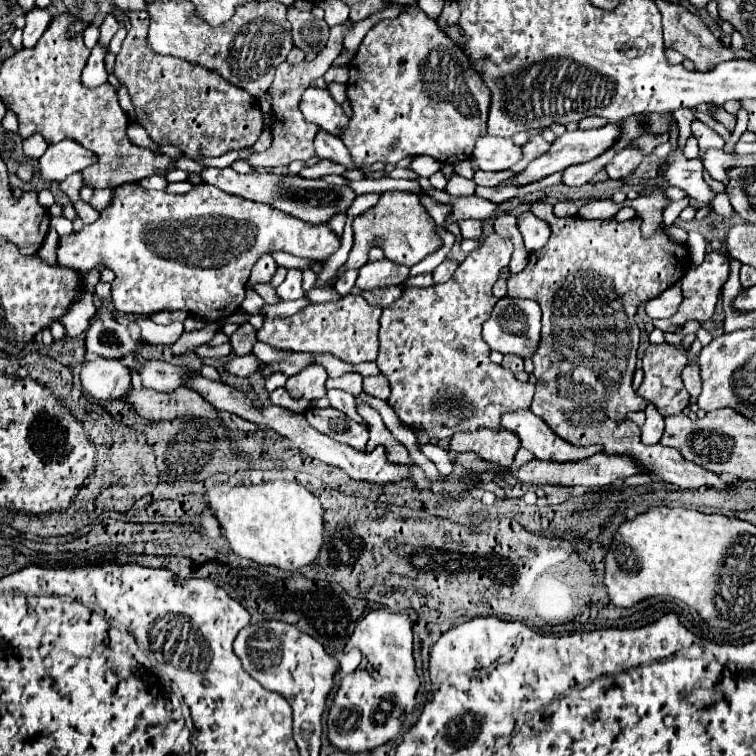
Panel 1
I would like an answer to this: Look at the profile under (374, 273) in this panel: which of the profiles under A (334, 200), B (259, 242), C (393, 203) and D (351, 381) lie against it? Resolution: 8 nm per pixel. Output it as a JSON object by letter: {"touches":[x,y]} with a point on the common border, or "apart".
{"A":"apart","B":"apart","C":{"touches":[396,262]},"D":"apart"}

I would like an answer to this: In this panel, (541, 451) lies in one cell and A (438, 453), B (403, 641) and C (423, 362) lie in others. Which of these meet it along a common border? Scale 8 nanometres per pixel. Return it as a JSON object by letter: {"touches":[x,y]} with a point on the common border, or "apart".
{"A":"apart","B":"apart","C":{"touches":[511,413]}}

